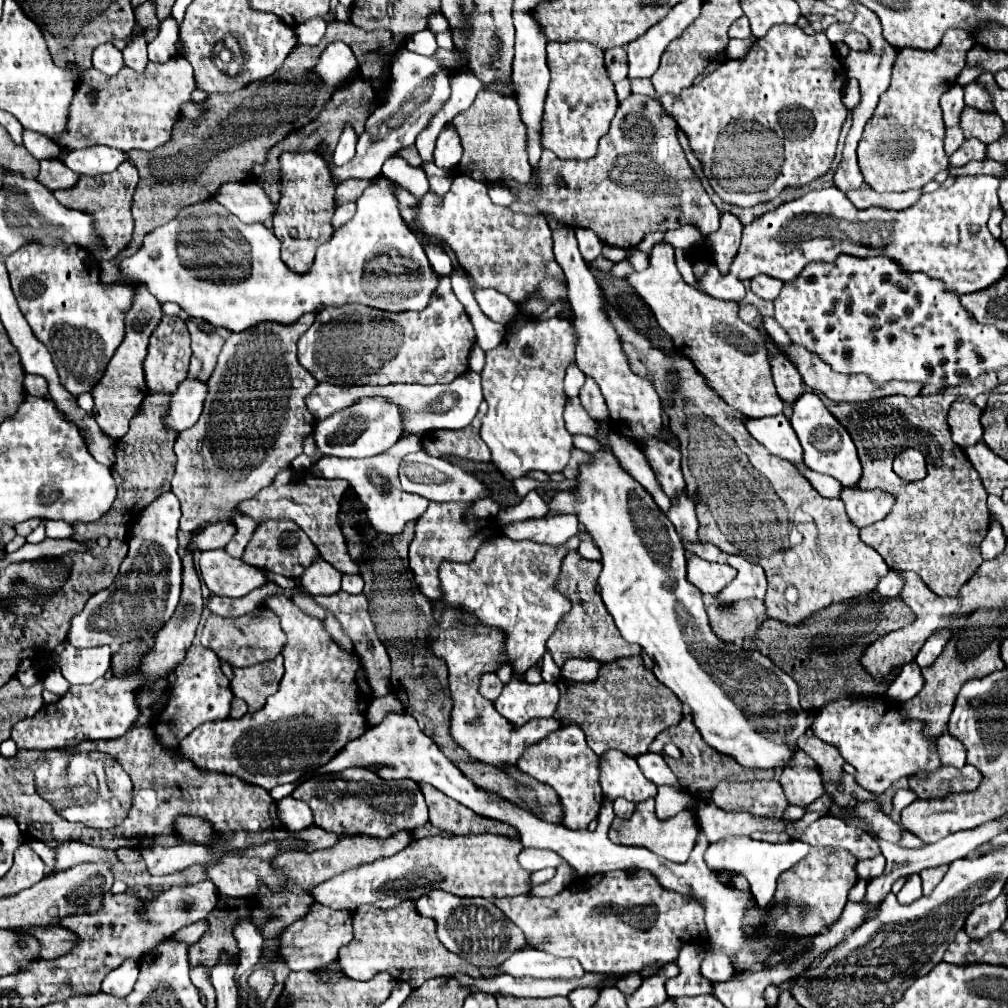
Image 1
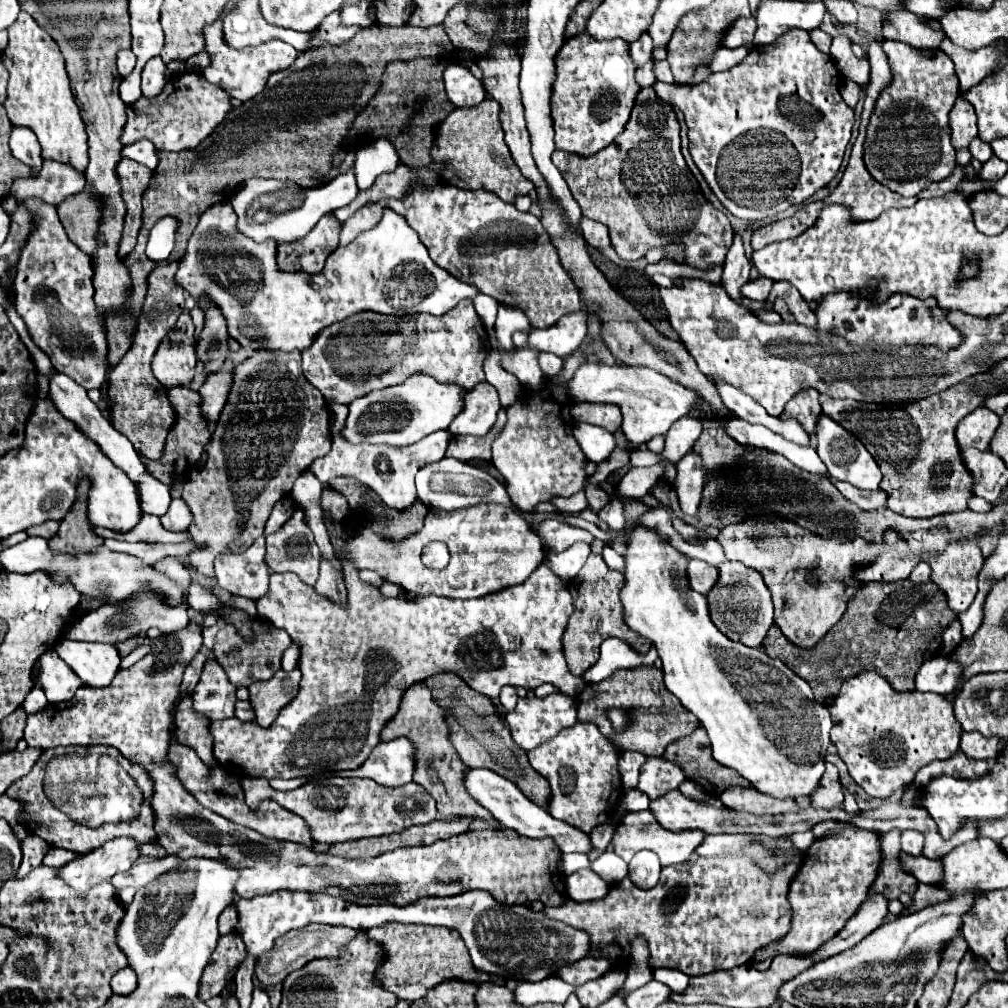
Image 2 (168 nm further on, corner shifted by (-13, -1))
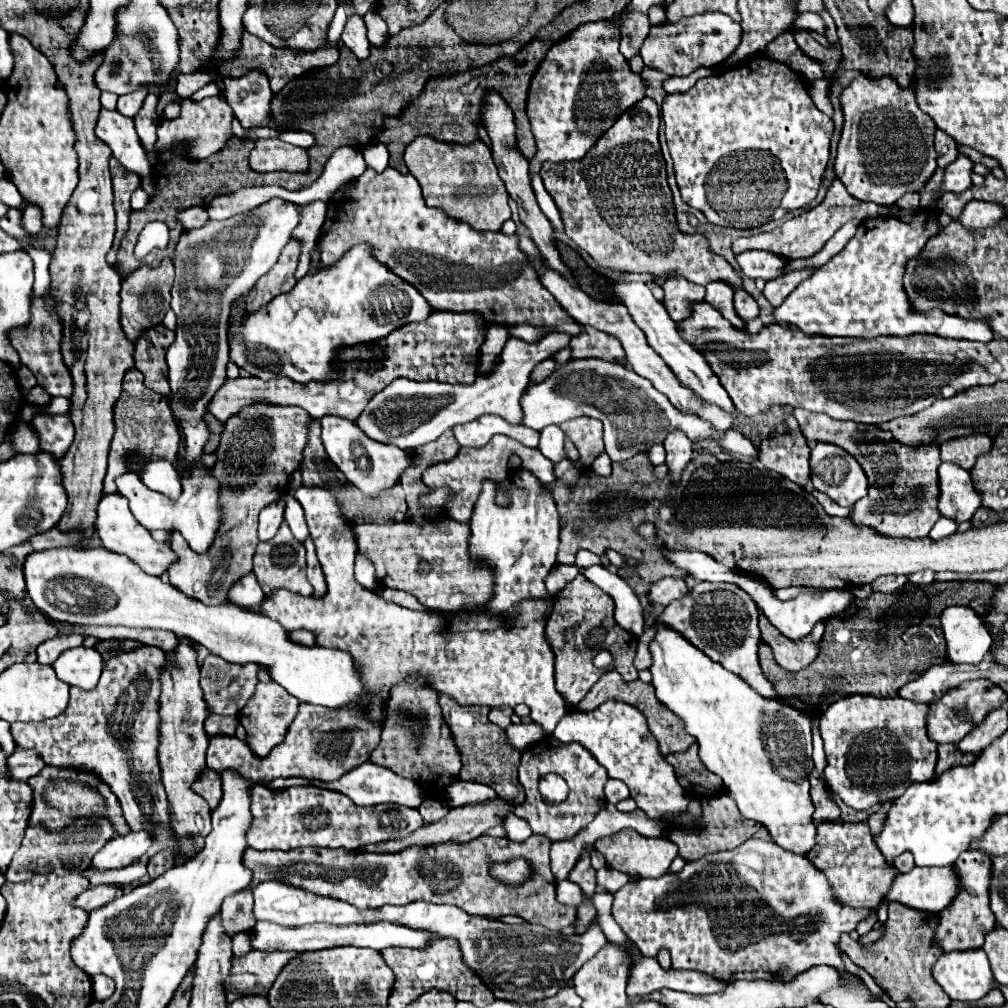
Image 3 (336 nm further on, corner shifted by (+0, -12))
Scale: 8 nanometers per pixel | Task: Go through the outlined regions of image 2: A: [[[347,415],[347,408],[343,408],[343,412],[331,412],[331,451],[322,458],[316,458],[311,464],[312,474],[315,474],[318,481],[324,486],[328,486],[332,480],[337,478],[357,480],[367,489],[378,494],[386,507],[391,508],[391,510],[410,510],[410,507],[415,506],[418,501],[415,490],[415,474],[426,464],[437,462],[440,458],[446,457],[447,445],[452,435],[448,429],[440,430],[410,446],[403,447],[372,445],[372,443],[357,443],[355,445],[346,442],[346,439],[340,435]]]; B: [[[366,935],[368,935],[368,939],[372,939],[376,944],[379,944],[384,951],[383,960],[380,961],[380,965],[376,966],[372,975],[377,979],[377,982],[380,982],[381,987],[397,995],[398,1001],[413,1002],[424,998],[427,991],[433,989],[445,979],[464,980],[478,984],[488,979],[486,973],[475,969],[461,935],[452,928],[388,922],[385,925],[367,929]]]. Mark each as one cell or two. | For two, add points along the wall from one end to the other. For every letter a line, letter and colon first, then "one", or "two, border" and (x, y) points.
A: one
B: one

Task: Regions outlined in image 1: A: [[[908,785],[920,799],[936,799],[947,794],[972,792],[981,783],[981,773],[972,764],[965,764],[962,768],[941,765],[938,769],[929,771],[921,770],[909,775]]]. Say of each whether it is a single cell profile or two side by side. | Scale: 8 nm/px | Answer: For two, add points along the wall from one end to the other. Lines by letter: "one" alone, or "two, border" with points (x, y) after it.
A: one

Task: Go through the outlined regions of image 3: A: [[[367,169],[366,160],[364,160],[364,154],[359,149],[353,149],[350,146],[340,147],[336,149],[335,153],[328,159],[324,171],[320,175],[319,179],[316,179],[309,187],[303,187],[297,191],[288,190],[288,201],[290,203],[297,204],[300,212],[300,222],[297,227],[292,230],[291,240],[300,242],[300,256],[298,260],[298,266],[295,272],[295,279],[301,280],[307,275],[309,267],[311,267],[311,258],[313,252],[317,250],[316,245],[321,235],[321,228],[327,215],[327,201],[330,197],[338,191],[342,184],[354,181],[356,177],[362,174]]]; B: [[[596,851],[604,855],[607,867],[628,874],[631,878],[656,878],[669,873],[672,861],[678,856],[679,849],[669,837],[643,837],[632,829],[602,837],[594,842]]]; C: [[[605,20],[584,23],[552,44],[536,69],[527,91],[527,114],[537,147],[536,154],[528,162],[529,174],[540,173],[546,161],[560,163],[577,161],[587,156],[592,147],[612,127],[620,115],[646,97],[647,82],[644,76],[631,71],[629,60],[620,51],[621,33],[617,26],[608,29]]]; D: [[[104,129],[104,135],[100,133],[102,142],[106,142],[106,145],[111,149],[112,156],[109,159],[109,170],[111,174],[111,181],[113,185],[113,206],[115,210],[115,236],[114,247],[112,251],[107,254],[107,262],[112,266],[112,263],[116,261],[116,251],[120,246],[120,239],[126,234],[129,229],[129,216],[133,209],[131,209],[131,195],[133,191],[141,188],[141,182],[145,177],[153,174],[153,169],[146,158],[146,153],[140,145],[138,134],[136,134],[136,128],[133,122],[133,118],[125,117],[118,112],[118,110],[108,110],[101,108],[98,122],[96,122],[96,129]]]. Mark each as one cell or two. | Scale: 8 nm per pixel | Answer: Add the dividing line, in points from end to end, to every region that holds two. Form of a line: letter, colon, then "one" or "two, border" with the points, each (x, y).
A: two, border (326, 202), (321, 199), (313, 199), (298, 205)
B: one
C: one
D: two, border (112, 156), (127, 168), (142, 179)

